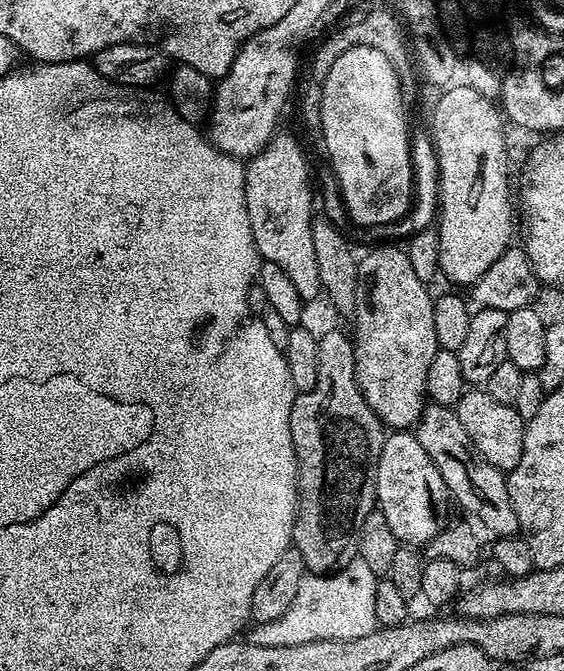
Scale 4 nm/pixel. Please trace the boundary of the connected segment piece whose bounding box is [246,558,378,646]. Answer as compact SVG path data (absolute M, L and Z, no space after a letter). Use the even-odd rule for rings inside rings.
M358 558L331 574L305 575L286 614L268 624L253 623L246 632L247 643L254 646L286 646L315 640L362 638L378 627L374 614L377 579L378 573Z

